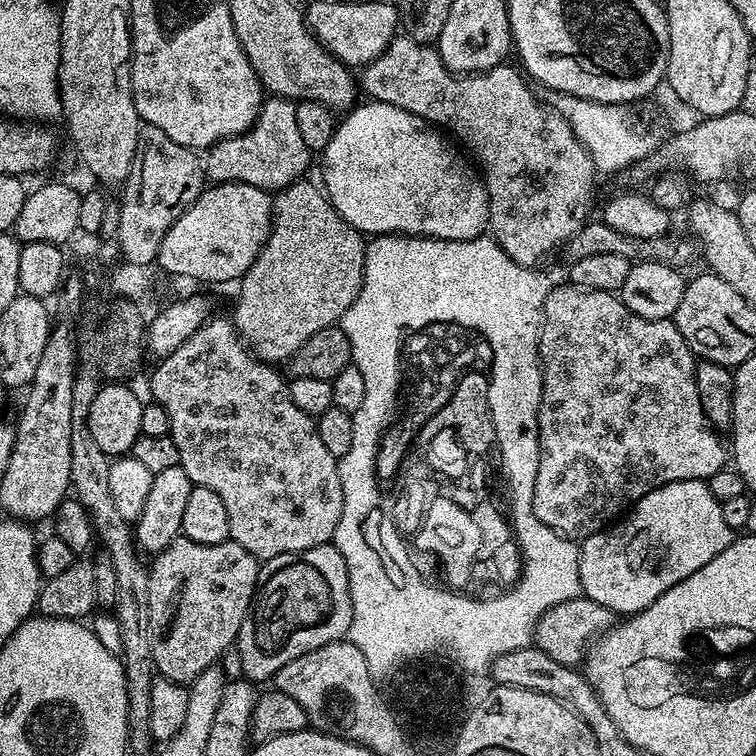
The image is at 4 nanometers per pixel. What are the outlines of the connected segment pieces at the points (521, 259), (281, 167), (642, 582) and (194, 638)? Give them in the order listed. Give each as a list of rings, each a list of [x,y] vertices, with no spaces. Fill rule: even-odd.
[[[397,38],[384,55],[363,69],[362,86],[372,95],[369,97],[373,101],[398,106],[447,130],[469,153],[472,151],[480,159],[484,188],[488,191],[490,235],[511,260],[530,268],[539,265],[539,260],[547,252],[556,247],[557,251],[567,244],[589,219],[592,183],[598,178],[598,171],[568,121],[554,107],[544,105],[532,93],[533,85],[510,65],[505,62],[489,72],[457,74],[444,65],[435,47],[419,44],[410,38]]]
[[[268,98],[252,128],[242,136],[227,136],[212,145],[202,163],[204,175],[212,184],[249,184],[276,194],[297,183],[311,160],[314,160],[313,153],[302,142],[302,133],[298,131],[296,104],[283,98]]]
[[[684,480],[681,484],[663,484],[633,504],[623,518],[583,540],[580,544],[580,591],[614,614],[641,612],[659,596],[666,594],[670,586],[678,586],[682,578],[690,578],[694,570],[702,570],[702,566],[706,566],[710,558],[722,554],[733,539],[734,530],[726,526],[722,518],[722,503],[714,498],[714,494],[710,494],[705,481]]]
[[[179,535],[161,552],[151,557],[150,578],[150,650],[156,671],[163,679],[182,685],[191,684],[202,670],[213,667],[227,648],[235,645],[242,630],[242,622],[248,617],[248,608],[256,594],[256,583],[261,561],[242,550],[231,538],[220,544],[203,544]]]

